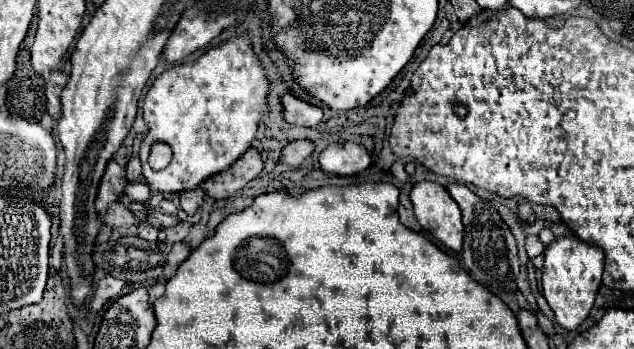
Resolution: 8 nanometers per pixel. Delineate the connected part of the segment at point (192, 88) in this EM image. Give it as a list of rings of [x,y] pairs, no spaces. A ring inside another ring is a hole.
[[[240,33],[226,43],[208,49],[192,63],[184,63],[164,71],[154,81],[144,99],[144,121],[148,125],[148,133],[140,145],[140,161],[148,185],[162,193],[180,193],[186,189],[196,189],[208,177],[228,169],[250,149],[262,117],[268,115],[268,91],[270,81],[266,79],[266,69],[254,53],[248,33]],[[154,141],[164,141],[174,151],[170,165],[162,171],[154,171],[148,165],[148,153]]]

